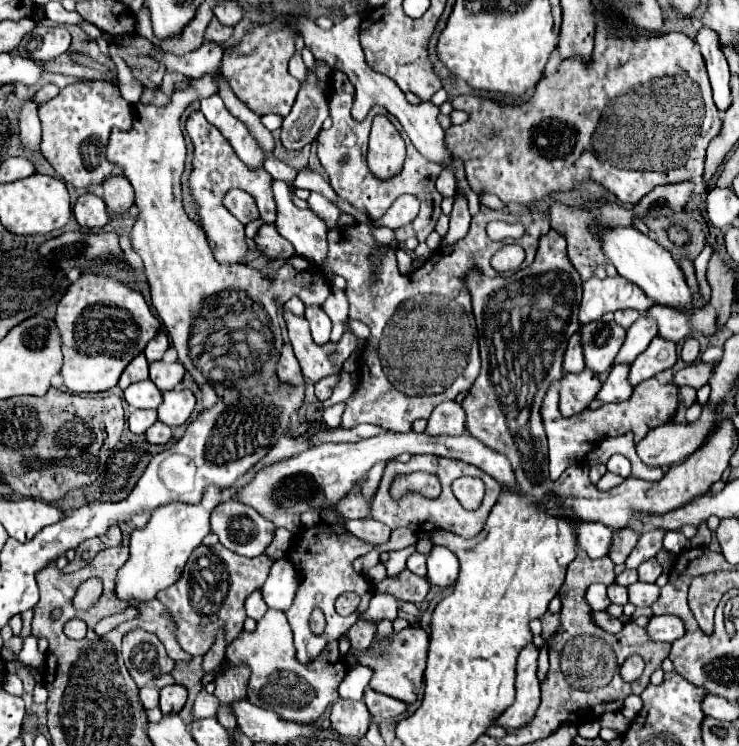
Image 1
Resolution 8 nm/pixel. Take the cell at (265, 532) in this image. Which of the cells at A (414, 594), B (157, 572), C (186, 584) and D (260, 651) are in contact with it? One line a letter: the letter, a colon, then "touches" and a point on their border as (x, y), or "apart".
A: apart
B: touches (211, 514)
C: touches (238, 554)
D: apart

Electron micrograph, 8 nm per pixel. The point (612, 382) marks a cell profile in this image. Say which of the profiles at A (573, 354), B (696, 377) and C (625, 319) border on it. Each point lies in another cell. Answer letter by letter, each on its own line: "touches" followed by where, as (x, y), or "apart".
A: apart
B: apart
C: apart

